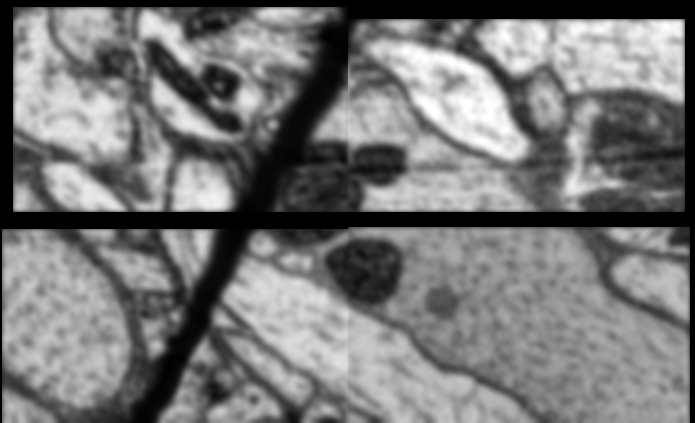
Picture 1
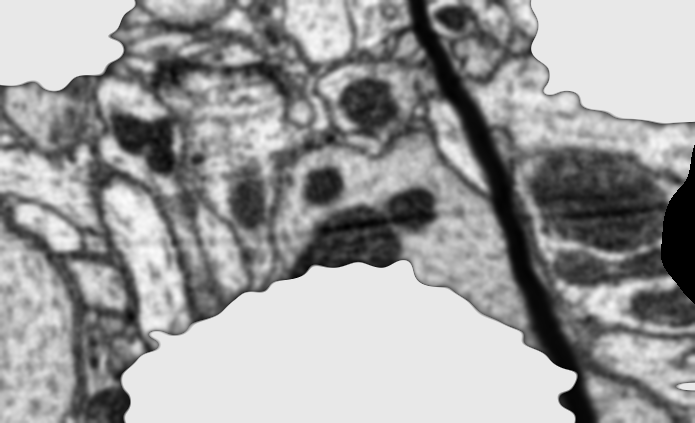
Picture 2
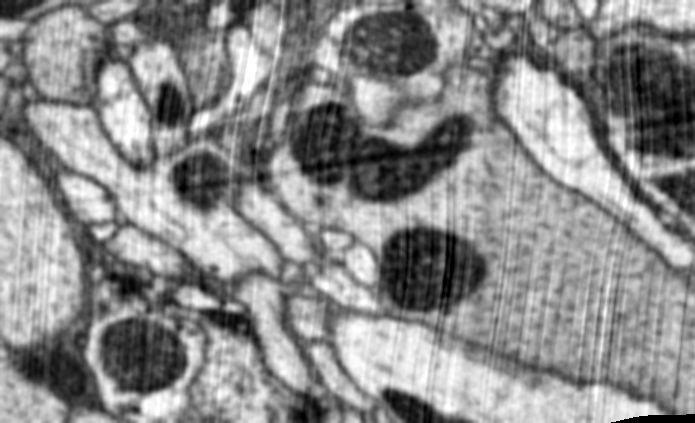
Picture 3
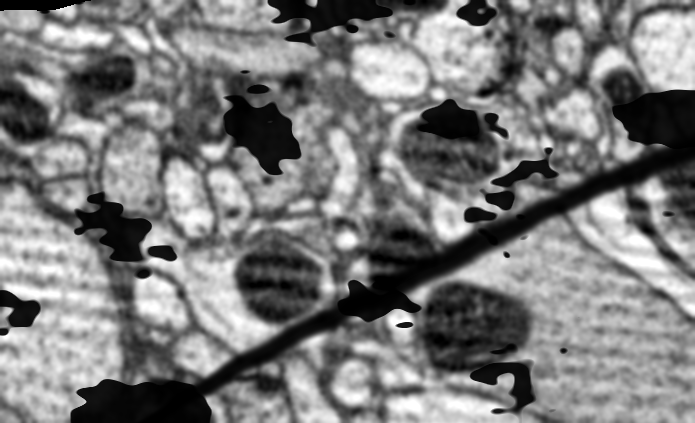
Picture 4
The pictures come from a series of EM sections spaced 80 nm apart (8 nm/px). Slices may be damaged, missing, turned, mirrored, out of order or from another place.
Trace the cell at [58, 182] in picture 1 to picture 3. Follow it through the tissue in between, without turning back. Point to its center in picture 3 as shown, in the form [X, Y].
[92, 205]

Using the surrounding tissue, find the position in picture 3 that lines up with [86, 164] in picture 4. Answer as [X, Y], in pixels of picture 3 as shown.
[12, 56]

